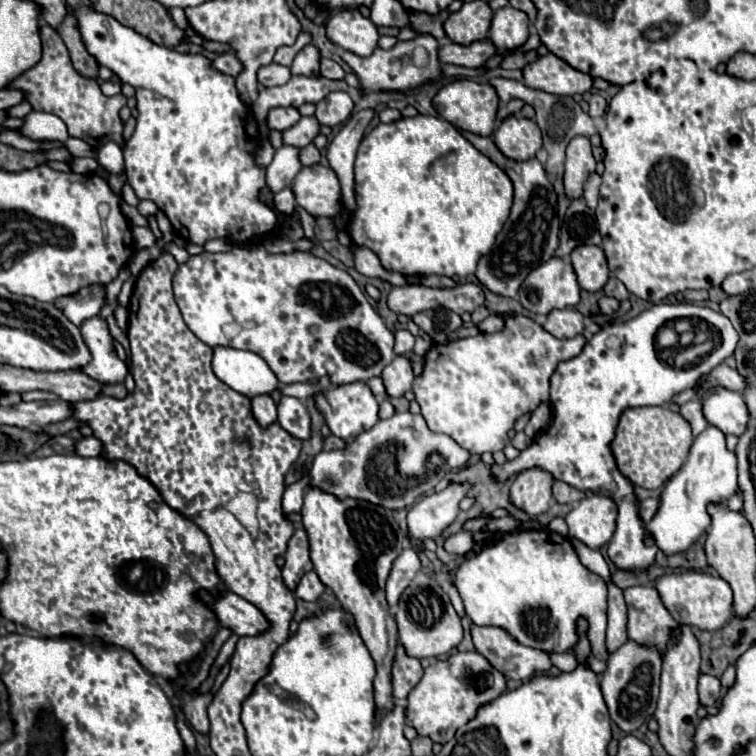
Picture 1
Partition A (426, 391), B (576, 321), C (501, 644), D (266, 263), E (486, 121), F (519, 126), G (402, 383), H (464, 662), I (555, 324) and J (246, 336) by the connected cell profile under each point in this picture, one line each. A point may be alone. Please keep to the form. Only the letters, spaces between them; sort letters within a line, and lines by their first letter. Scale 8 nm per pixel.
A
B I
C
D J
E
F
G
H

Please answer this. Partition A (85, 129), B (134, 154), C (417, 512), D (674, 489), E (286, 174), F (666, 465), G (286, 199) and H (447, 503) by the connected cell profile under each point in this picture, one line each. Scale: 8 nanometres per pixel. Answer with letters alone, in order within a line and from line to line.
A
B
C H
D
E
F
G

